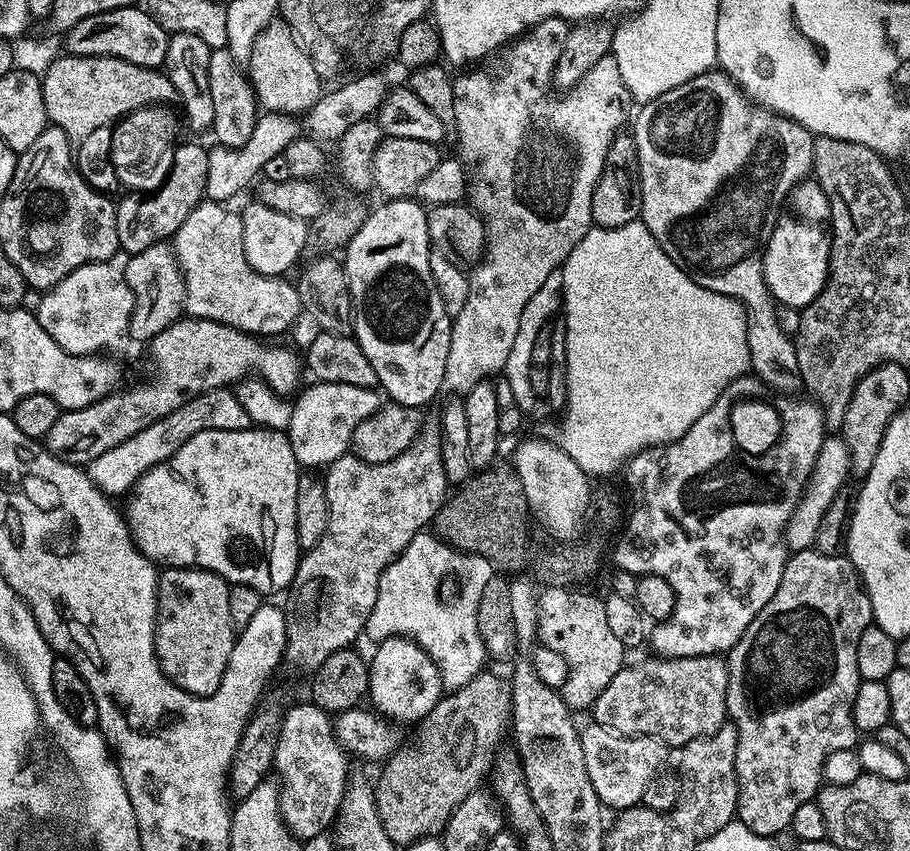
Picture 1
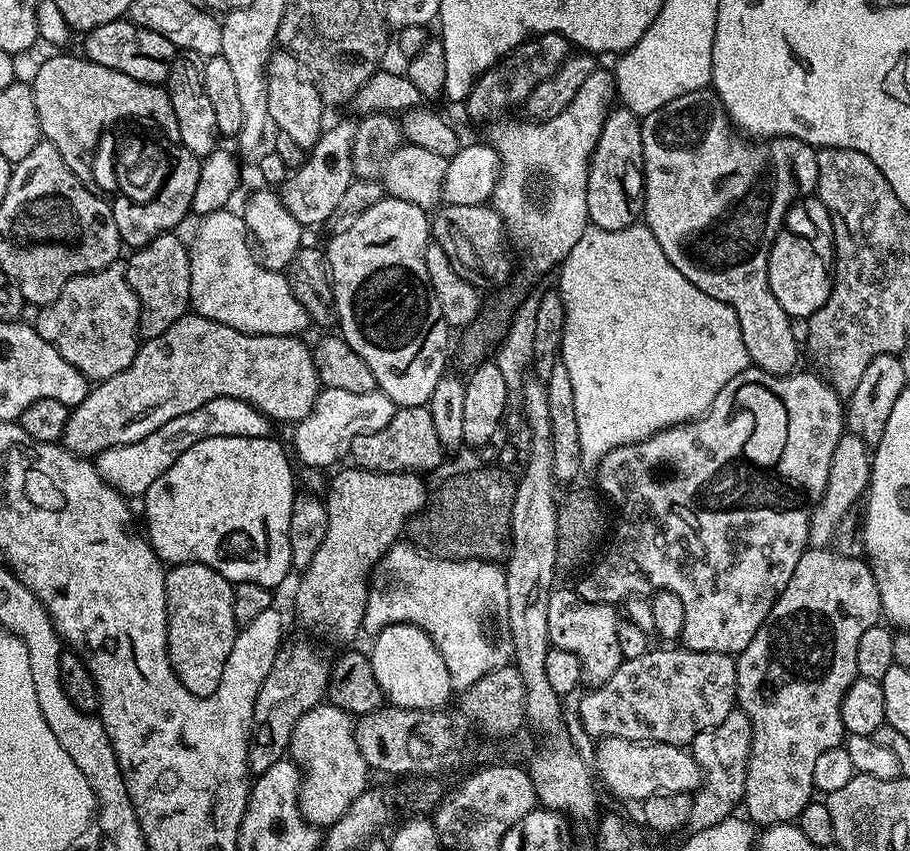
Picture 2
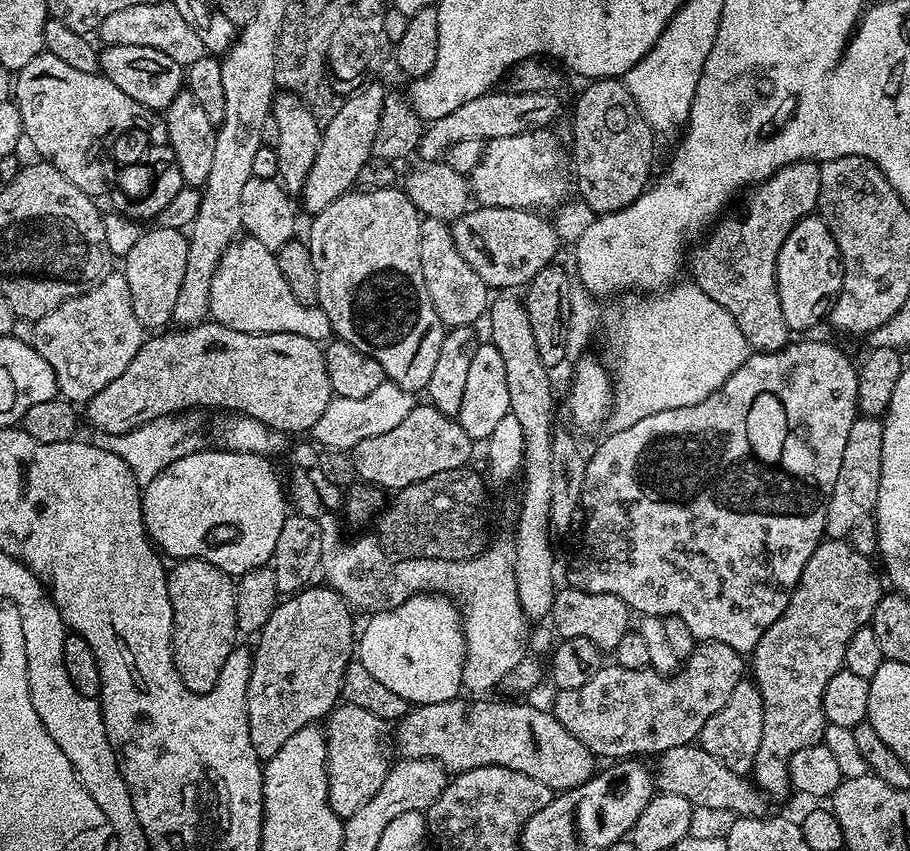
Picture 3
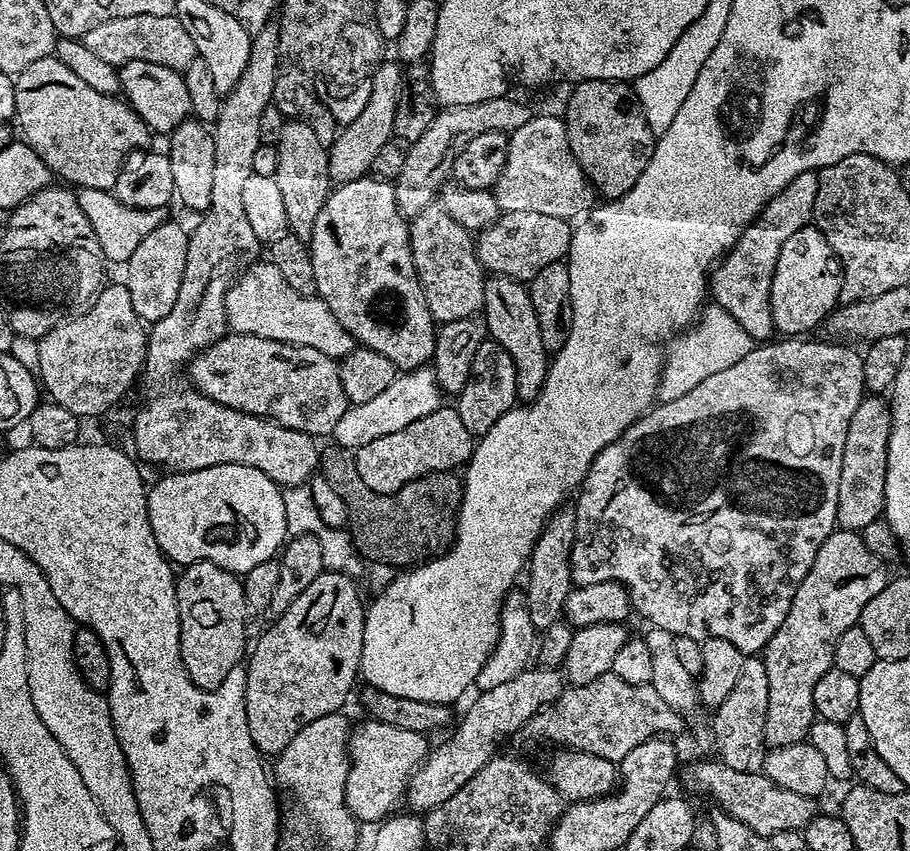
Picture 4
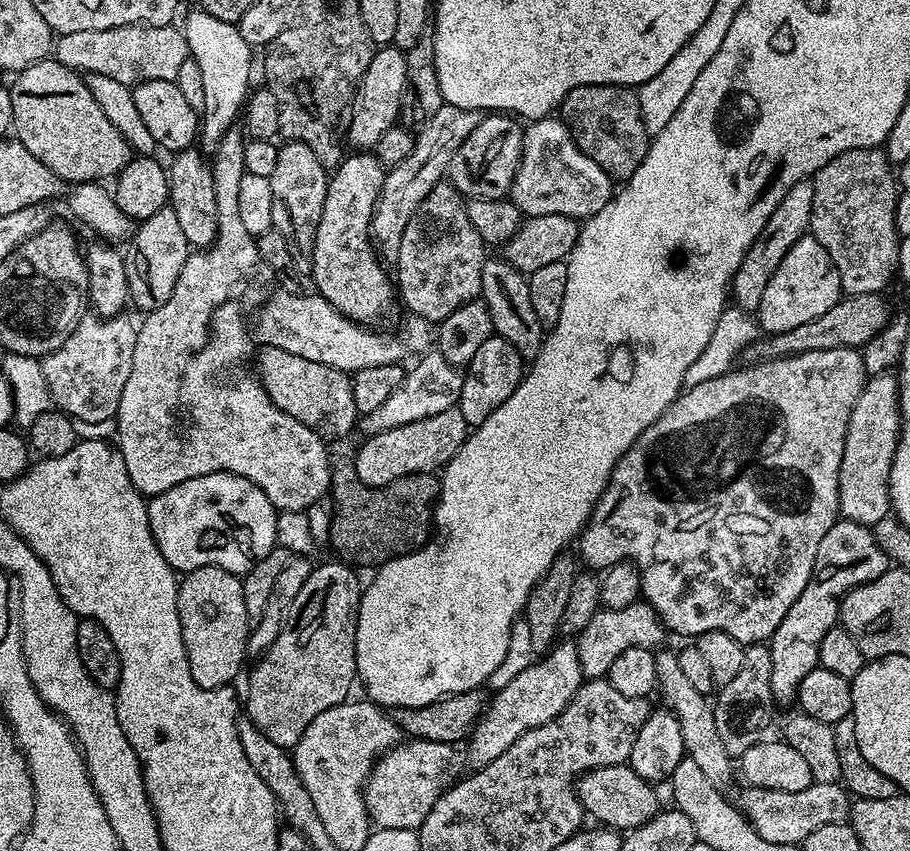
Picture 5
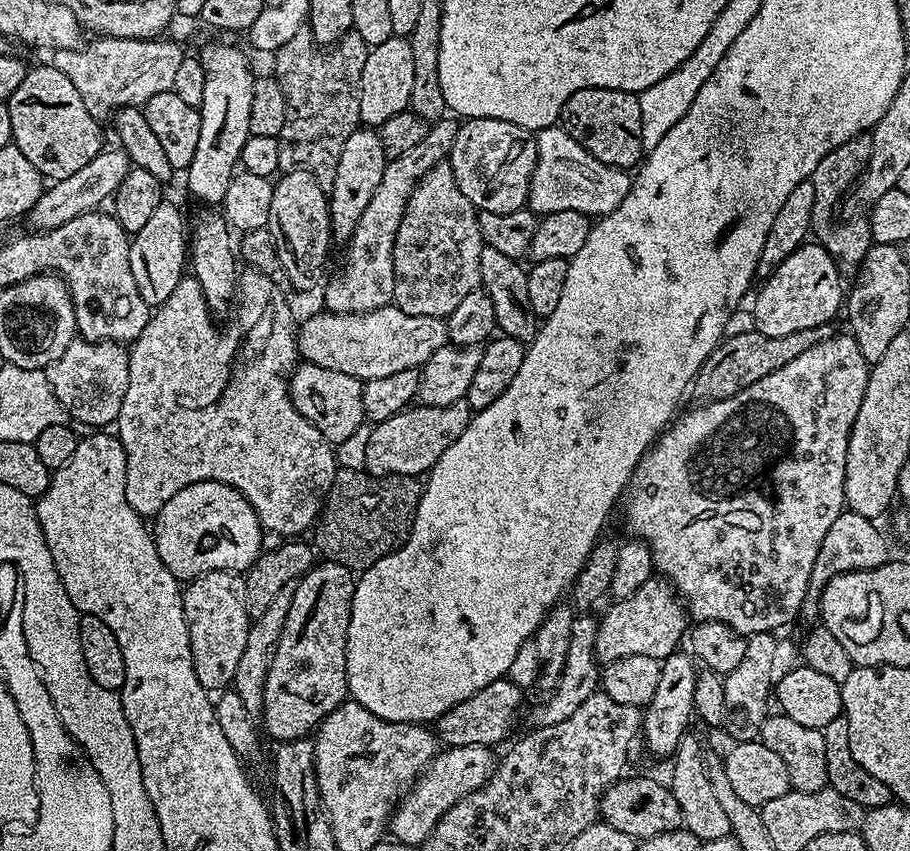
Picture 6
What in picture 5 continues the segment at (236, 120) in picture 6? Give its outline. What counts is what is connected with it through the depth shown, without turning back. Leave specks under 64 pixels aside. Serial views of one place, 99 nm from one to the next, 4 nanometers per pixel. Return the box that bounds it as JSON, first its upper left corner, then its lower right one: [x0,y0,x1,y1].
[182,10,254,150]

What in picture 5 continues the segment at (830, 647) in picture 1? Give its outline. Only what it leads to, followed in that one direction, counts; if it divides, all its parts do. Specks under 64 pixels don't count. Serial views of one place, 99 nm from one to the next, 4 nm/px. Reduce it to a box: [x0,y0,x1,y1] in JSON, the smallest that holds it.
[770,518,890,705]

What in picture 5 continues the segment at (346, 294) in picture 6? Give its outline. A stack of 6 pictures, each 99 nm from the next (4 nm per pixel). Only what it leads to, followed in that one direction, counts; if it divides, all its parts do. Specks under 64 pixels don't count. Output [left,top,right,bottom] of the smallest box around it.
[371,104,482,246]

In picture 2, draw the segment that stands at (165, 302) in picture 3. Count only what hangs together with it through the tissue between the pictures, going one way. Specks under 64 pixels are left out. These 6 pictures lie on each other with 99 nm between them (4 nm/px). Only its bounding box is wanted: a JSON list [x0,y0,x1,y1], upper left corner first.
[126,232,190,338]

